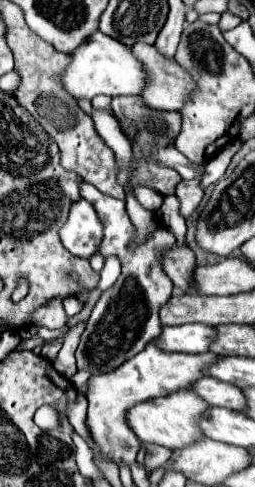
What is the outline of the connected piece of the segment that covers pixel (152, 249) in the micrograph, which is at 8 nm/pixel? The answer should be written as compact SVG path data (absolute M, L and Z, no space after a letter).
M82 183L80 193L84 199L88 199L94 205L94 209L98 209L98 215L106 229L104 241L100 245L100 253L104 257L116 255L122 261L122 275L98 299L90 319L86 321L86 329L76 349L78 367L88 369L92 375L98 375L98 373L110 373L118 369L124 361L140 353L148 341L156 339L158 333L162 333L158 311L162 305L166 305L174 289L170 277L166 277L162 269L162 255L176 243L176 239L166 227L160 227L144 245L132 247L132 237L136 229L126 213L124 201L104 195L90 183Z

